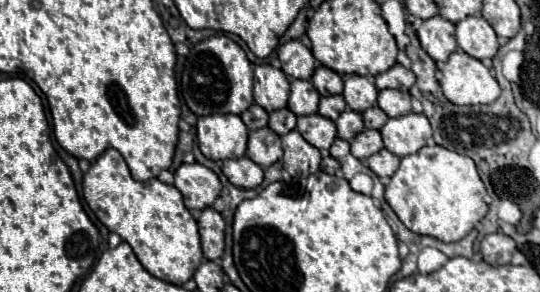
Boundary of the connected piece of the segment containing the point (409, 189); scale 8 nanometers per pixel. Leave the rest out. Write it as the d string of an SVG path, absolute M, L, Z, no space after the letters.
M430 136L424 148L400 160L384 196L400 222L414 234L432 236L442 242L458 242L486 216L486 188L472 158L434 145L437 144Z

